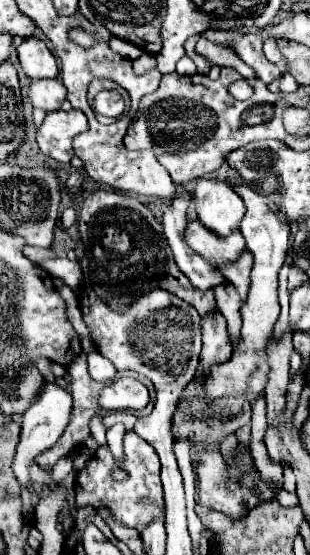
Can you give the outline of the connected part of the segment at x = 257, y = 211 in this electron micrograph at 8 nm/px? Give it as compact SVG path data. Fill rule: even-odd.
M234 185L236 191L240 191L240 197L246 203L246 215L240 223L240 231L246 239L248 251L254 255L254 267L250 273L250 293L246 305L242 305L242 341L234 345L232 361L228 365L218 365L216 369L210 369L210 377L204 383L206 397L216 403L218 409L226 409L228 413L238 413L242 409L244 401L254 403L260 393L264 393L266 387L266 375L268 375L268 363L264 347L268 343L268 337L272 333L274 323L280 315L278 305L278 271L284 263L286 251L288 251L288 235L290 235L290 223L288 217L274 207L268 195L252 191L248 185Z

